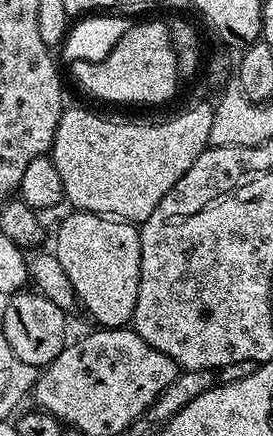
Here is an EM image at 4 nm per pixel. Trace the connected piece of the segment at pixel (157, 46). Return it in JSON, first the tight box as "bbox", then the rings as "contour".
{"bbox":[72,20,180,105],"contour":[[[165,20],[131,24],[106,58],[99,62],[76,62],[72,70],[84,92],[102,101],[123,101],[126,105],[162,105],[173,99],[180,84],[176,51]]]}

